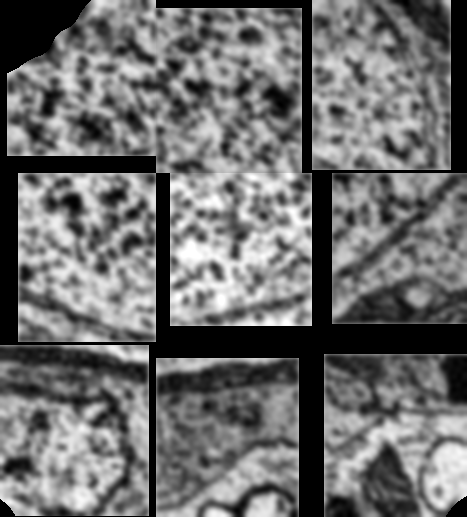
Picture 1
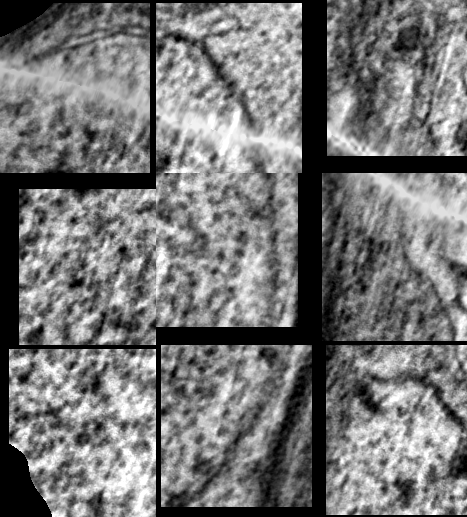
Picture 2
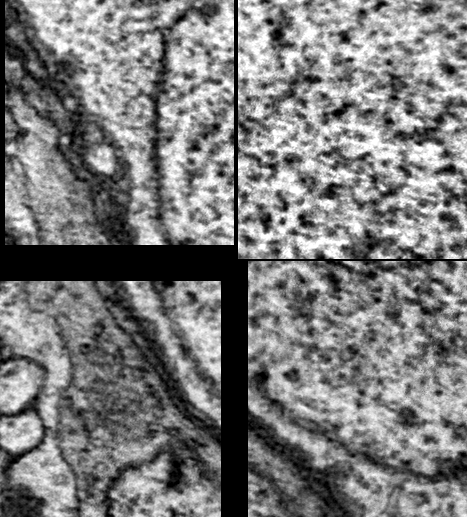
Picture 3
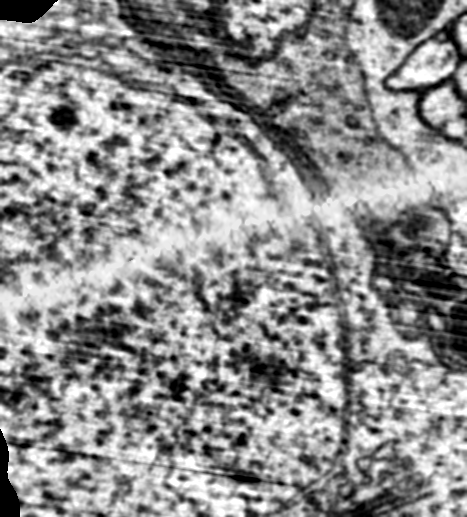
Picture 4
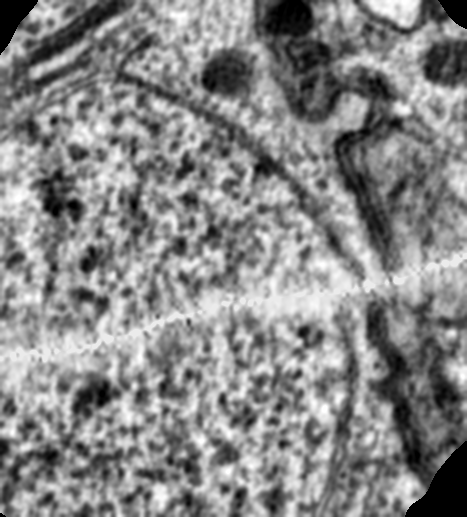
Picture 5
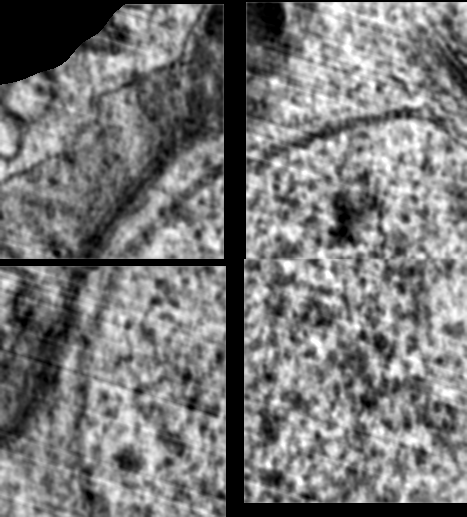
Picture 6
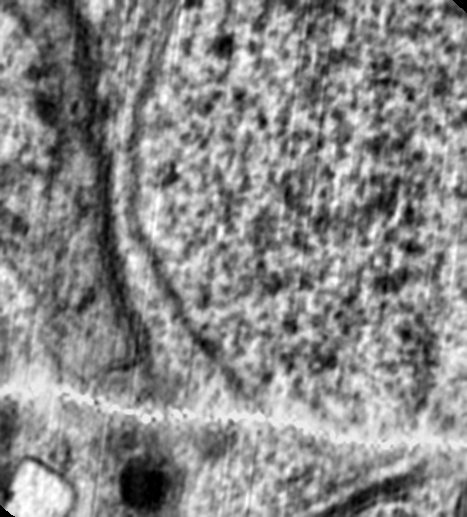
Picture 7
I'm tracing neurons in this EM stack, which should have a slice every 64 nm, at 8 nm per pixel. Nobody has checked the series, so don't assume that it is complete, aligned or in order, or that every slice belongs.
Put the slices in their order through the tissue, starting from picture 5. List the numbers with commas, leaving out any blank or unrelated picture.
5, 7, 4, 6, 1, 2, 3

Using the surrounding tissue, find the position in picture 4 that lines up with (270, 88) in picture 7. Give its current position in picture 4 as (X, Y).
(69, 180)

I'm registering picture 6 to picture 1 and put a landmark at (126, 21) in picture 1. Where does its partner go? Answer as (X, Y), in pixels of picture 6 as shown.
(378, 452)

